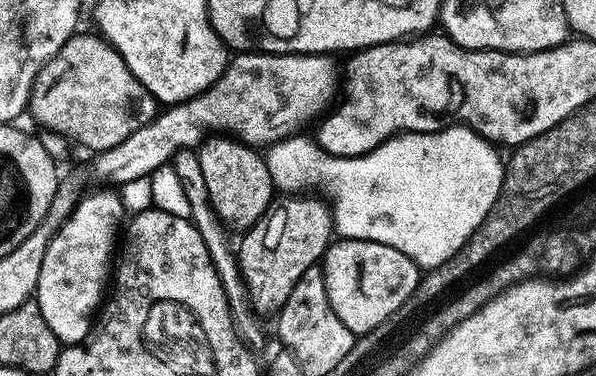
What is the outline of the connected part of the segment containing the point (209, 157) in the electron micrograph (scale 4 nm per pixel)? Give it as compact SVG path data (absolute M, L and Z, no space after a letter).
M213 136L200 147L197 159L203 172L203 184L207 184L209 203L218 219L230 231L251 229L274 201L275 187L264 157L244 142L228 136Z

